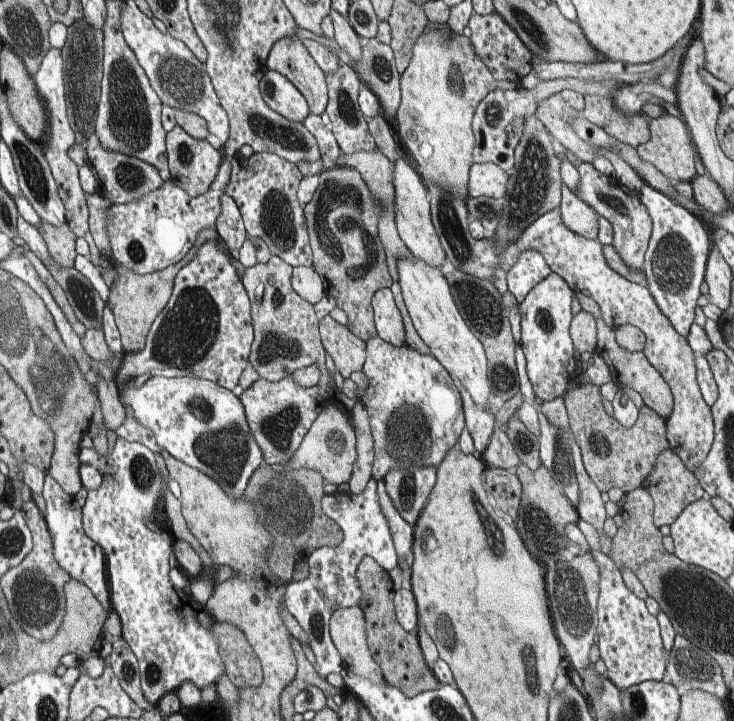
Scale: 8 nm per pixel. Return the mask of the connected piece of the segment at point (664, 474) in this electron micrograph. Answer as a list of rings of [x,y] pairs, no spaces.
[[[670,448],[662,450],[658,454],[652,472],[642,482],[642,488],[654,497],[654,516],[656,517],[654,524],[656,526],[664,526],[664,524],[666,526],[672,525],[689,504],[707,496],[695,474],[686,468],[677,451],[673,451]]]

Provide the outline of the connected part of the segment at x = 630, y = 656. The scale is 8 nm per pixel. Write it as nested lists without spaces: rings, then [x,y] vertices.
[[[590,550],[601,570],[598,597],[598,650],[602,662],[606,665],[603,676],[610,678],[620,690],[646,681],[663,680],[666,668],[665,643],[662,642],[661,628],[658,628],[656,616],[646,610],[644,600],[636,598],[624,584],[619,568],[612,564],[612,558],[604,550]]]

